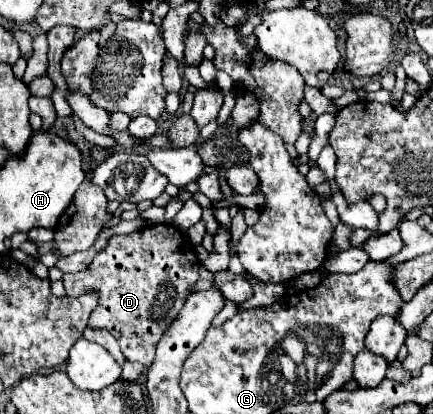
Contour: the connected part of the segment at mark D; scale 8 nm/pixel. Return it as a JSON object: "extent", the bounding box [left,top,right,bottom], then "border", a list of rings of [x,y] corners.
{"extent":[62,224,200,368],"border":[[[150,224],[126,236],[112,236],[86,270],[64,274],[62,282],[70,298],[96,292],[98,306],[90,314],[88,326],[108,330],[128,360],[150,368],[162,332],[176,320],[192,294],[190,288],[200,280],[198,270],[200,260],[182,230],[172,224]]]}

